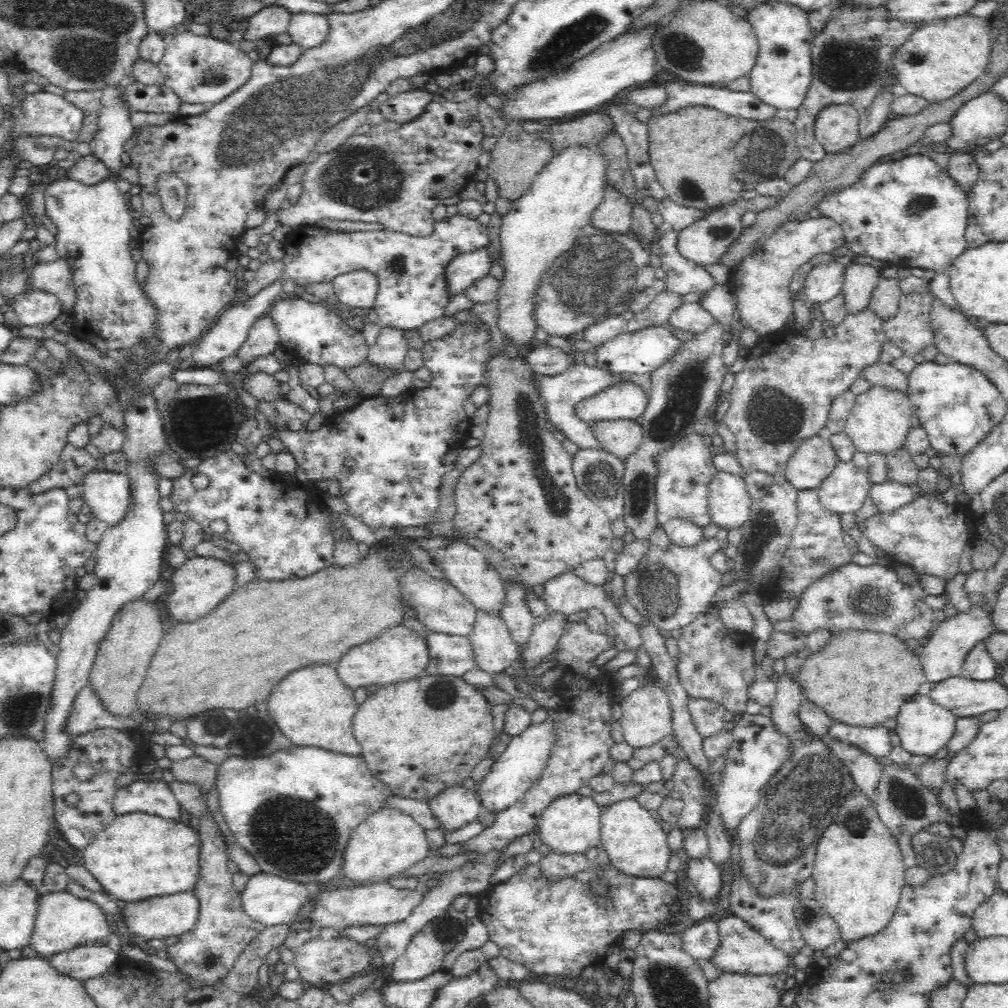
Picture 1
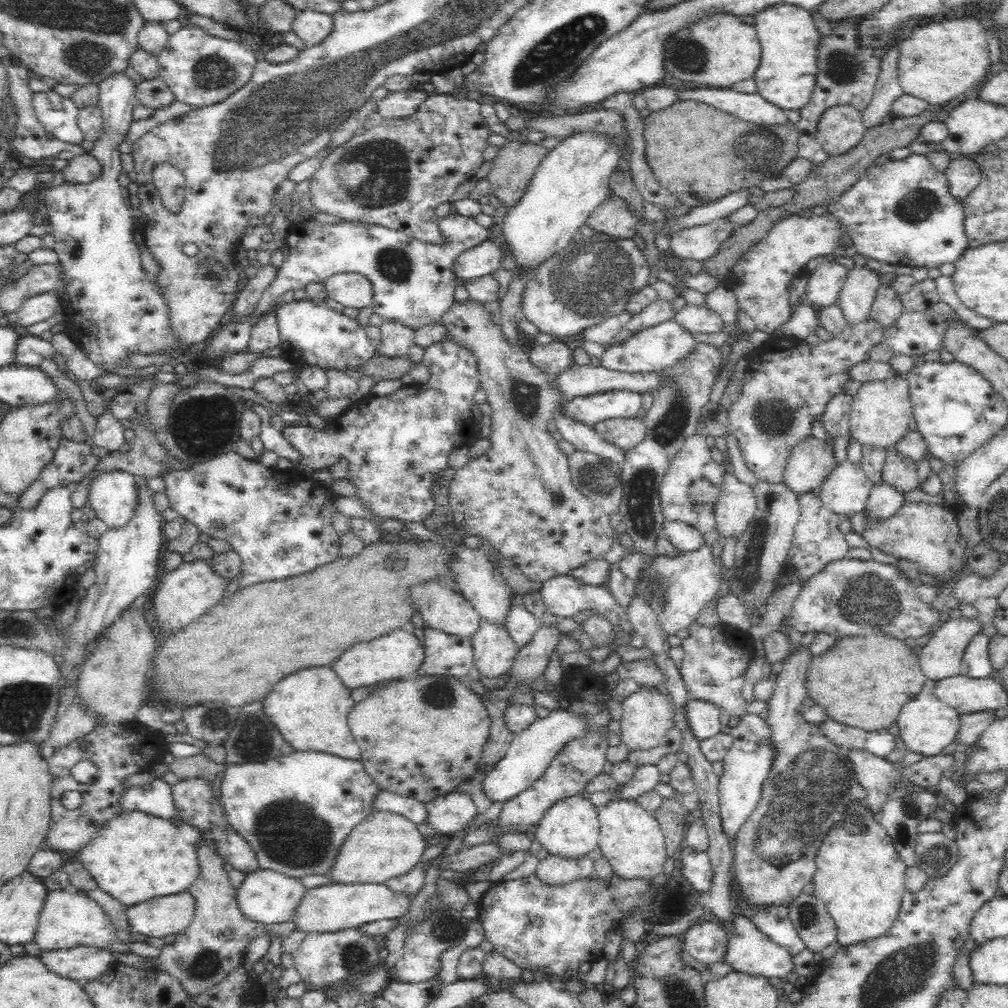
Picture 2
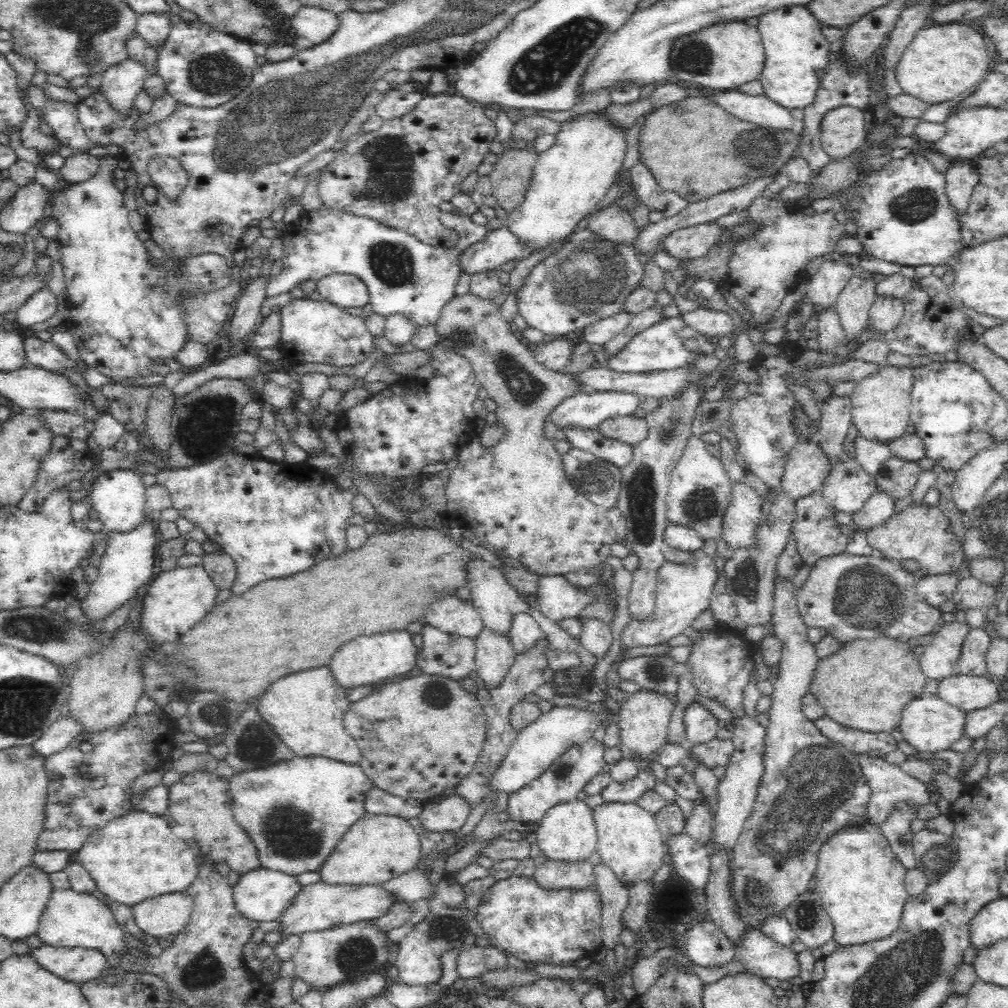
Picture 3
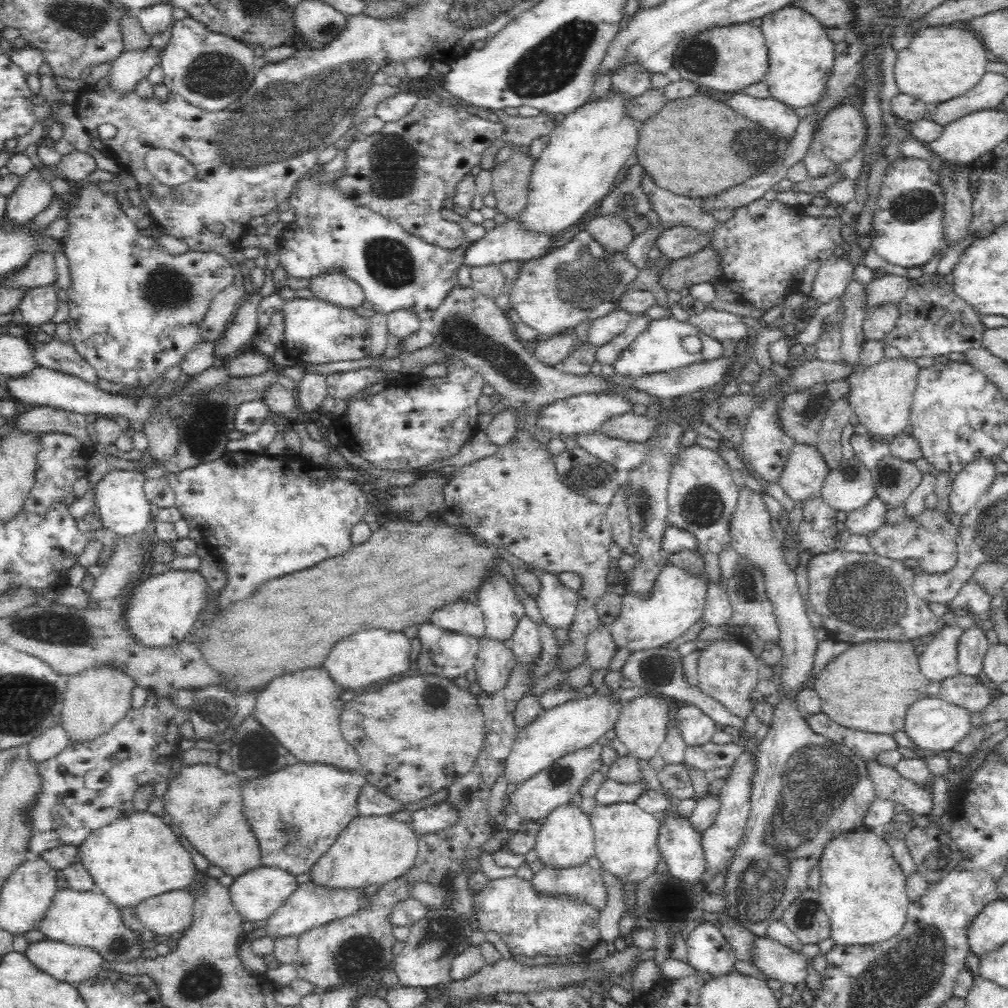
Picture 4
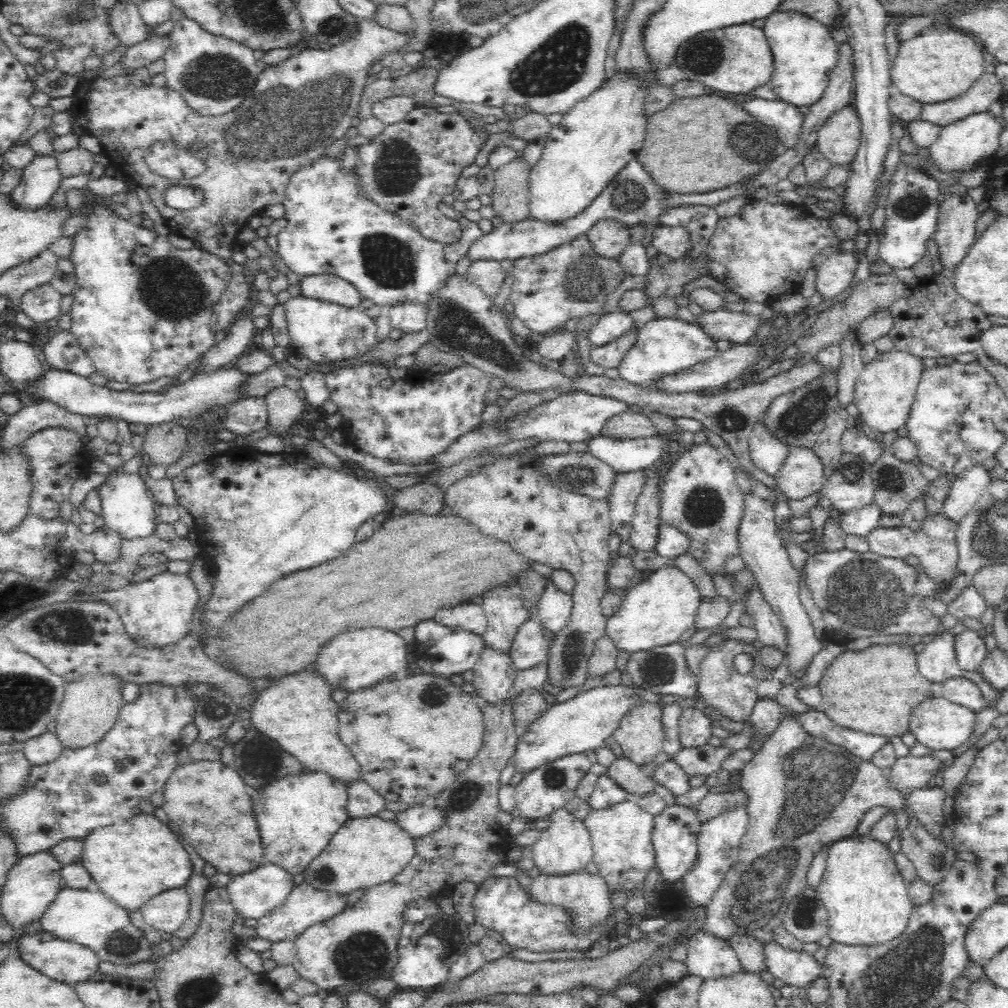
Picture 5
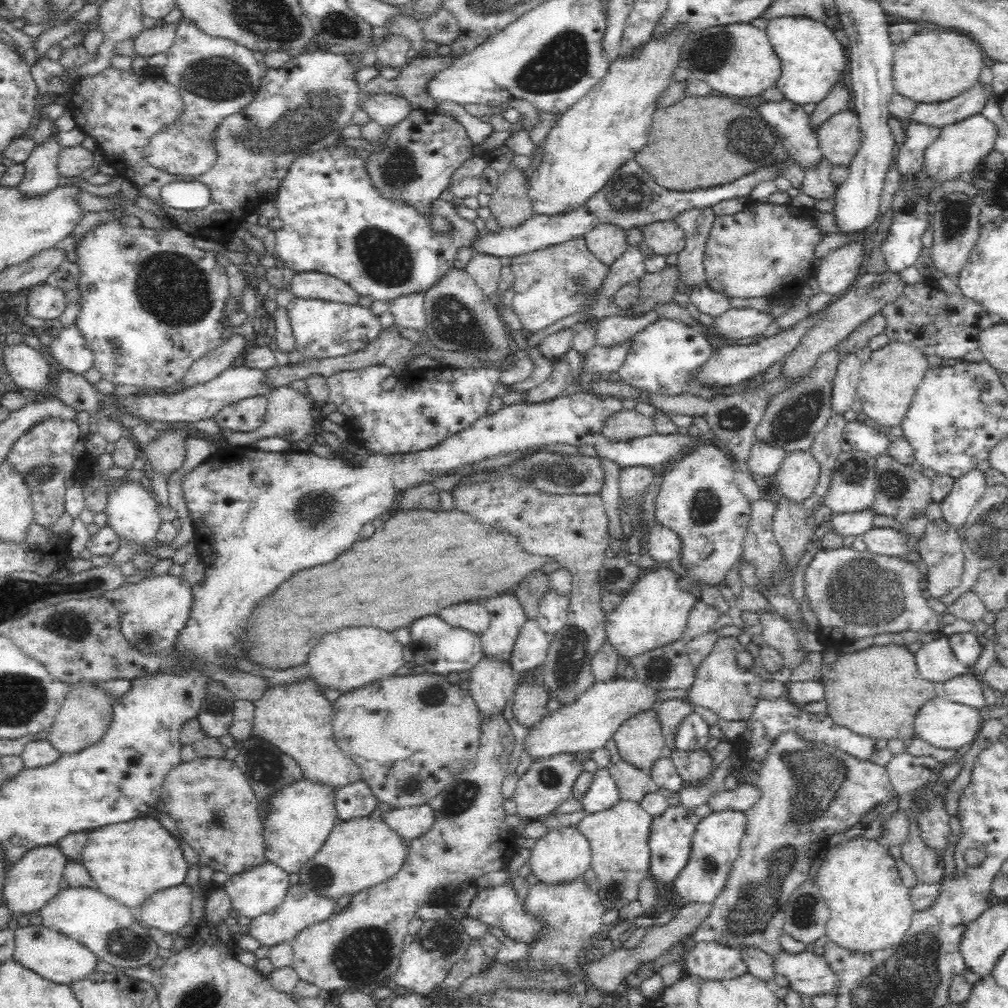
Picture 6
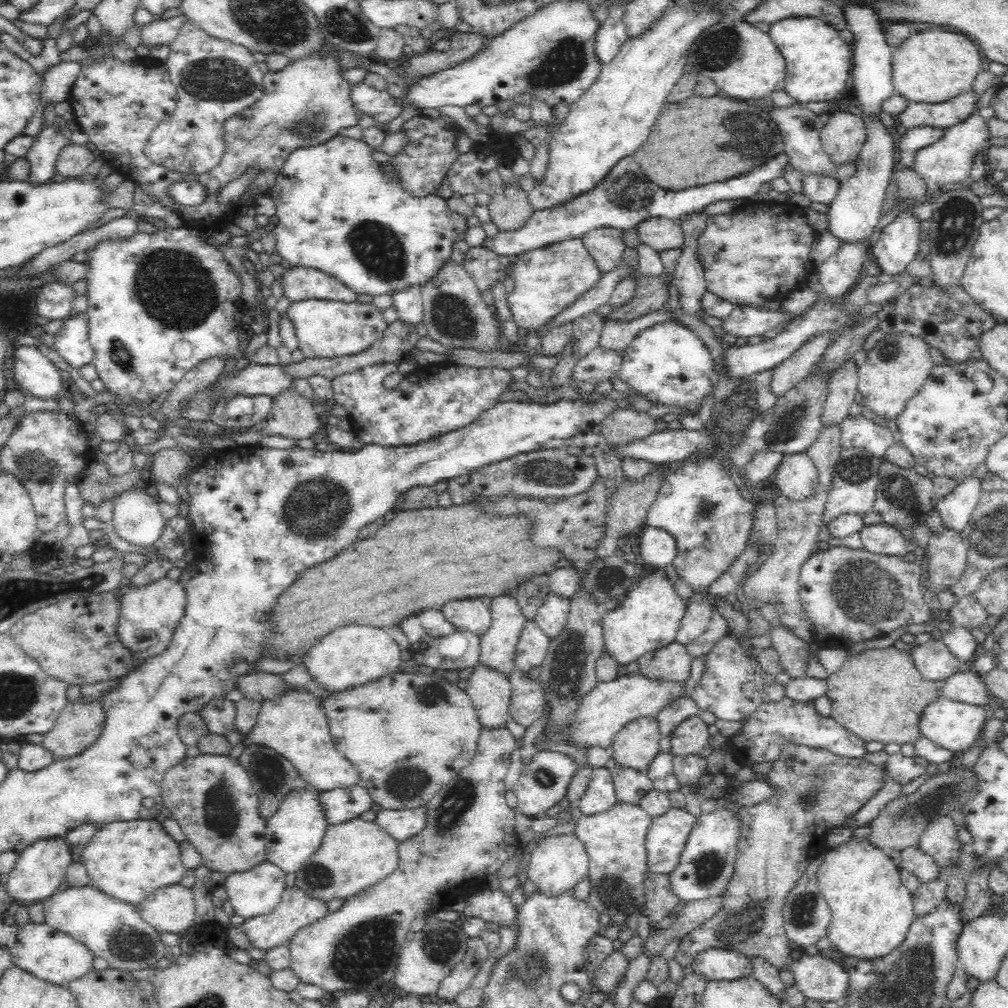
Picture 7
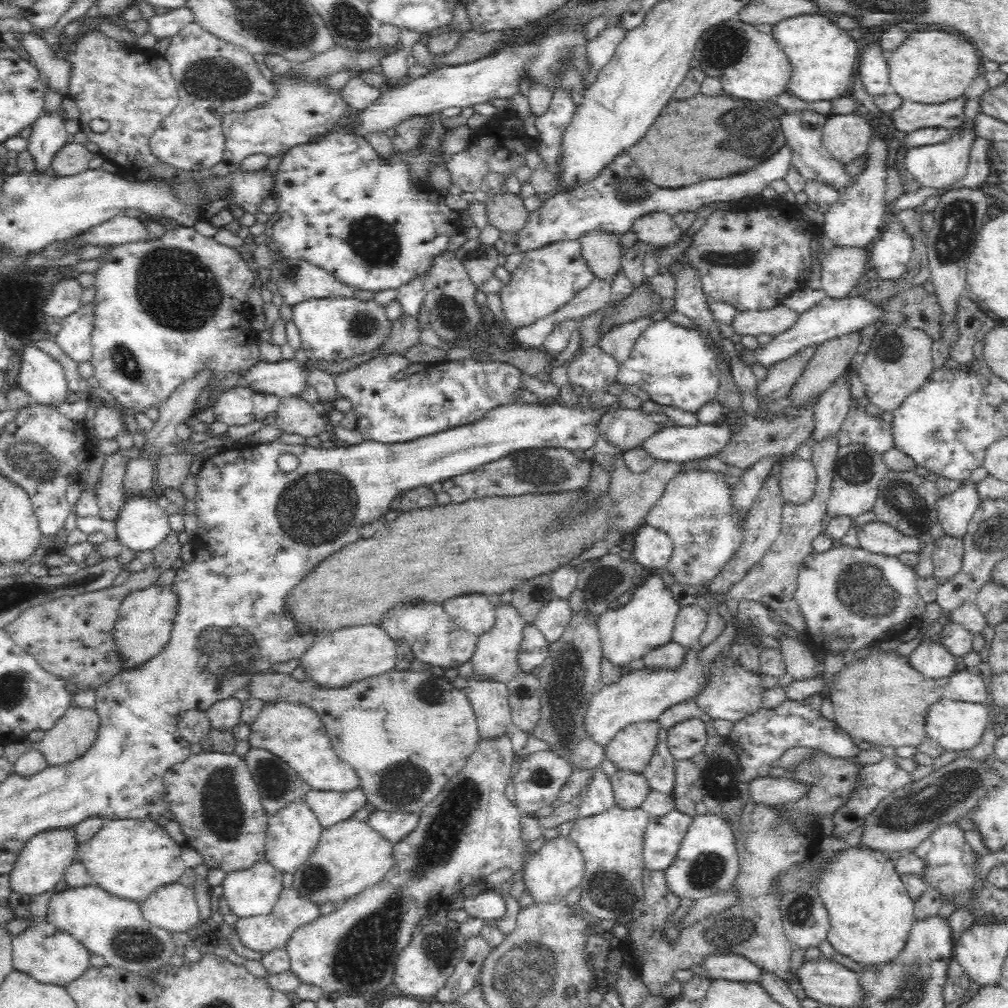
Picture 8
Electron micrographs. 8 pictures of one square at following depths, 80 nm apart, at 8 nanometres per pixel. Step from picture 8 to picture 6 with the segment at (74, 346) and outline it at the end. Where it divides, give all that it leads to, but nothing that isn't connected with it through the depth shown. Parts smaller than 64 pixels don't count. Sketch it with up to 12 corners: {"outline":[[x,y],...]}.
{"outline":[[73,324],[45,343],[58,366],[79,375],[92,351]]}

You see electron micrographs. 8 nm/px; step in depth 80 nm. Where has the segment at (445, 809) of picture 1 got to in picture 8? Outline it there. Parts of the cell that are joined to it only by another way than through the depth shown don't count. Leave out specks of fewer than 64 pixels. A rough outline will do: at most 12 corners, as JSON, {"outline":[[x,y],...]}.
{"outline":[[375,809],[368,823],[392,844],[418,828],[421,811]]}

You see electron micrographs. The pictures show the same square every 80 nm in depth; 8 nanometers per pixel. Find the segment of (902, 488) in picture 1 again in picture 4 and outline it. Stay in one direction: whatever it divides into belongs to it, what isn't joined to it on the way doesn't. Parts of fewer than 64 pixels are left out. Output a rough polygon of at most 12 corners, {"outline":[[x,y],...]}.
{"outline":[[878,497],[847,513],[842,527],[868,534],[886,522],[888,504]]}

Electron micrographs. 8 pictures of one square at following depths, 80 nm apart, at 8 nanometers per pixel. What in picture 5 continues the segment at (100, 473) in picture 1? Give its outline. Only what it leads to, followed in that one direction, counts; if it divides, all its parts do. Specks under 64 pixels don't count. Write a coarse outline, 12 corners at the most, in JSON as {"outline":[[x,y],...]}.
{"outline":[[116,472],[98,487],[105,527],[144,538],[157,503],[138,472]]}

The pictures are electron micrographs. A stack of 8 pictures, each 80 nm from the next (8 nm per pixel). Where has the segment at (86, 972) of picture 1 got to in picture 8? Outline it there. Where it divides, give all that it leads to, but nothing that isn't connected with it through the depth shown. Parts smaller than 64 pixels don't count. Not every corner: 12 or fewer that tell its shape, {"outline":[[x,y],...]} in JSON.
{"outline":[[47,921],[12,939],[14,970],[64,986],[91,952]]}

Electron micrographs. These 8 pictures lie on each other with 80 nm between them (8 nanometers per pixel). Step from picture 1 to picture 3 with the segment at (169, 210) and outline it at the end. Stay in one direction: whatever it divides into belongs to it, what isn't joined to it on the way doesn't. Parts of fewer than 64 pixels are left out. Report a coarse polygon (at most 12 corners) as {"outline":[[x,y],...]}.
{"outline":[[171,156],[148,164],[155,188],[176,202],[187,172]]}

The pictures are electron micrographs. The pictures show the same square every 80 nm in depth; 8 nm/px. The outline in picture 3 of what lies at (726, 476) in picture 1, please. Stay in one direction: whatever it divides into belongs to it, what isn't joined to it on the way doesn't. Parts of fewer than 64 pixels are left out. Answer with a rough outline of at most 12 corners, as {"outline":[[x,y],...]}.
{"outline":[[730,484],[721,512],[721,538],[748,548],[759,521],[758,492]]}

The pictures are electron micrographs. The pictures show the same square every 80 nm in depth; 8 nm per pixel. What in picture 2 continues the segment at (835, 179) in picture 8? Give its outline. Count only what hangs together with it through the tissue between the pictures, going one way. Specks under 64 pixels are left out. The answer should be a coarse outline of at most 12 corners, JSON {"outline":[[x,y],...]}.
{"outline":[[676,88],[746,122],[782,124],[784,111],[758,93],[730,88]]}

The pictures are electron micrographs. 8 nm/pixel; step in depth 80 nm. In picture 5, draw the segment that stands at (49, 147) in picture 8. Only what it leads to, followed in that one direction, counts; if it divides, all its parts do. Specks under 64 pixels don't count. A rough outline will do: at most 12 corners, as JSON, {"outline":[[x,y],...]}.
{"outline":[[36,156],[9,194],[16,210],[48,206],[63,176]]}

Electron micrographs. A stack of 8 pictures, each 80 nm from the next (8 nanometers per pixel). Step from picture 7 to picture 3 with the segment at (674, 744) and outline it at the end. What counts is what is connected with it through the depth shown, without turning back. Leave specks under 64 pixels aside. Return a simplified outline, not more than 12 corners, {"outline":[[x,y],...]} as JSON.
{"outline":[[696,701],[685,708],[688,745],[706,742],[720,729],[718,717]]}

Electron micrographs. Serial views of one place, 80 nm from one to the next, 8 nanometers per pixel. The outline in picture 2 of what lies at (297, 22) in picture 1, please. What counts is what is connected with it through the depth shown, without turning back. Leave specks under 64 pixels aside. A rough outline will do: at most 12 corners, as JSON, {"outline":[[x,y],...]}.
{"outline":[[298,12],[291,30],[304,42],[320,44],[334,27],[332,16]]}

